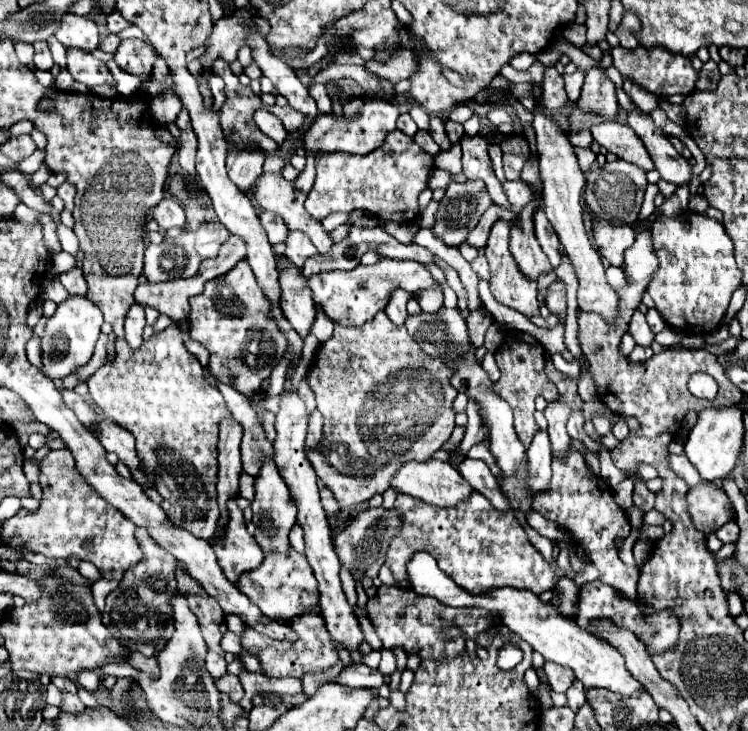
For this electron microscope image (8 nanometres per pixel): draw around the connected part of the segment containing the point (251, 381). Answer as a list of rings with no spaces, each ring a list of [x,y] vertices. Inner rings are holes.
[[[238,261],[224,277],[208,281],[204,293],[192,297],[190,305],[190,337],[200,341],[212,355],[208,365],[214,377],[222,383],[236,377],[236,389],[248,397],[254,395],[272,367],[284,357],[288,341],[276,329],[276,321],[268,317],[268,301],[264,301],[264,291],[260,291],[248,261]]]

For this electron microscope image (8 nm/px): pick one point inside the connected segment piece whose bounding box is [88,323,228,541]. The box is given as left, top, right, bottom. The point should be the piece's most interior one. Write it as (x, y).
(157, 392)

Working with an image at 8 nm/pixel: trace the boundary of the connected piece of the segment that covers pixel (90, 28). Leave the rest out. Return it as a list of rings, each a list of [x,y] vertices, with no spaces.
[[[64,15],[60,21],[60,29],[56,31],[56,39],[64,47],[78,47],[82,51],[94,51],[100,43],[98,27],[88,17],[78,15]]]

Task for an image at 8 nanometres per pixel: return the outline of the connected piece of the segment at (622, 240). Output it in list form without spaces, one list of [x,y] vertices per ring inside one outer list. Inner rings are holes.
[[[592,217],[592,237],[598,253],[608,259],[610,265],[622,267],[624,251],[634,243],[634,229],[630,225],[612,225],[602,217]]]

